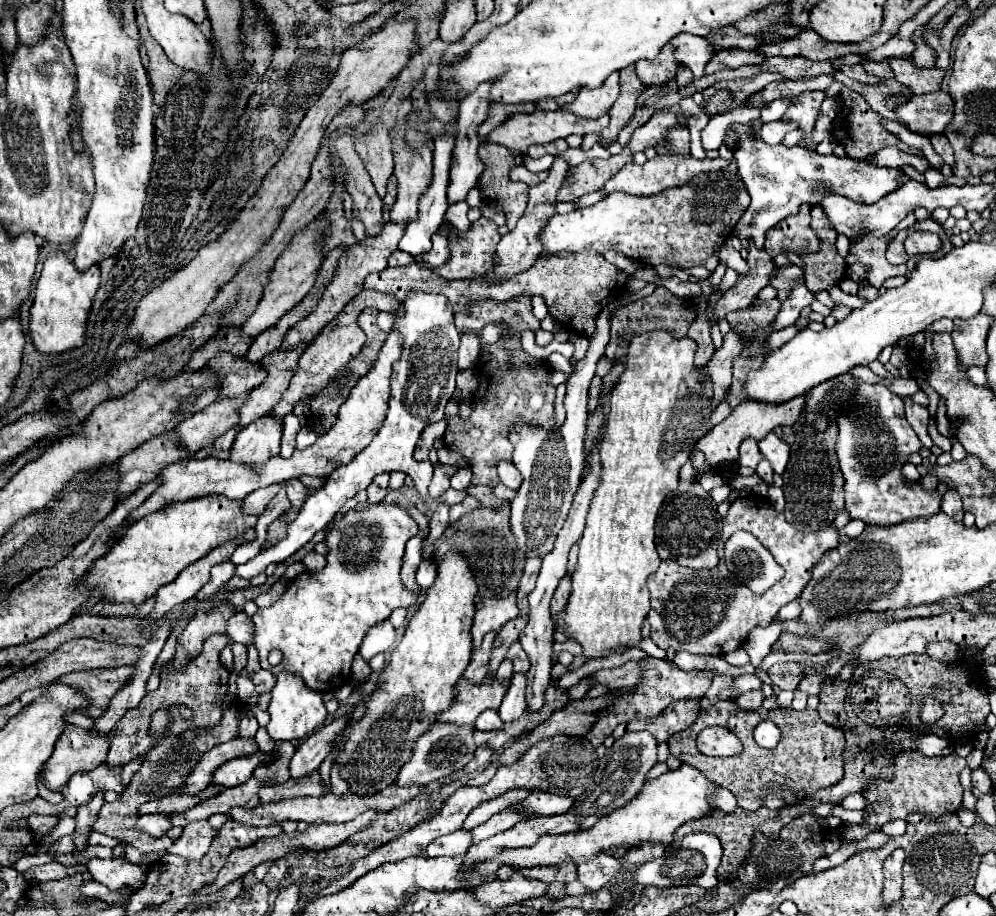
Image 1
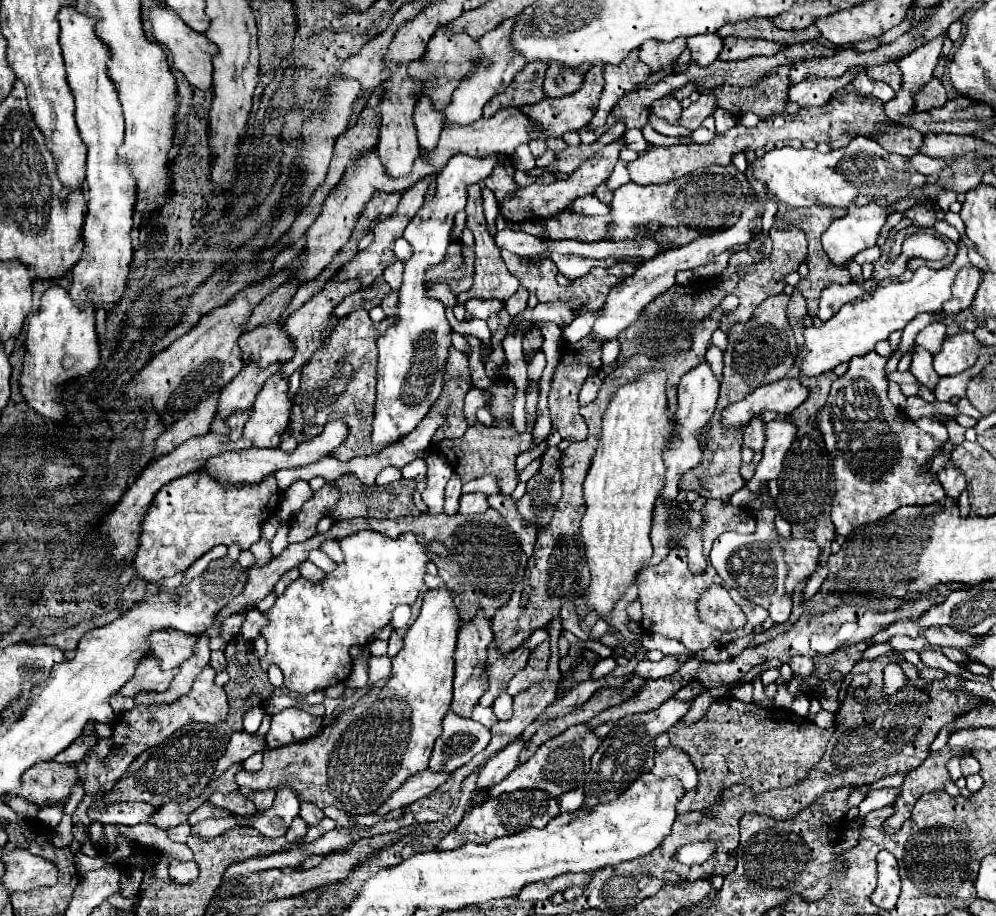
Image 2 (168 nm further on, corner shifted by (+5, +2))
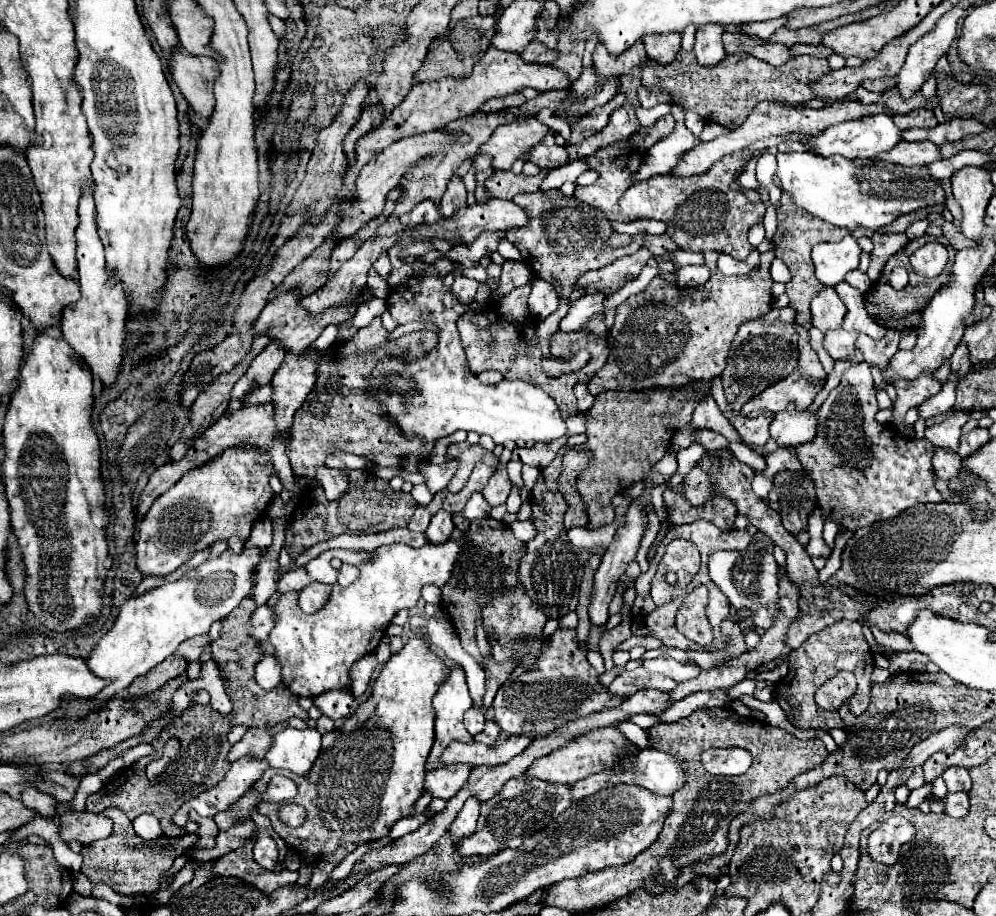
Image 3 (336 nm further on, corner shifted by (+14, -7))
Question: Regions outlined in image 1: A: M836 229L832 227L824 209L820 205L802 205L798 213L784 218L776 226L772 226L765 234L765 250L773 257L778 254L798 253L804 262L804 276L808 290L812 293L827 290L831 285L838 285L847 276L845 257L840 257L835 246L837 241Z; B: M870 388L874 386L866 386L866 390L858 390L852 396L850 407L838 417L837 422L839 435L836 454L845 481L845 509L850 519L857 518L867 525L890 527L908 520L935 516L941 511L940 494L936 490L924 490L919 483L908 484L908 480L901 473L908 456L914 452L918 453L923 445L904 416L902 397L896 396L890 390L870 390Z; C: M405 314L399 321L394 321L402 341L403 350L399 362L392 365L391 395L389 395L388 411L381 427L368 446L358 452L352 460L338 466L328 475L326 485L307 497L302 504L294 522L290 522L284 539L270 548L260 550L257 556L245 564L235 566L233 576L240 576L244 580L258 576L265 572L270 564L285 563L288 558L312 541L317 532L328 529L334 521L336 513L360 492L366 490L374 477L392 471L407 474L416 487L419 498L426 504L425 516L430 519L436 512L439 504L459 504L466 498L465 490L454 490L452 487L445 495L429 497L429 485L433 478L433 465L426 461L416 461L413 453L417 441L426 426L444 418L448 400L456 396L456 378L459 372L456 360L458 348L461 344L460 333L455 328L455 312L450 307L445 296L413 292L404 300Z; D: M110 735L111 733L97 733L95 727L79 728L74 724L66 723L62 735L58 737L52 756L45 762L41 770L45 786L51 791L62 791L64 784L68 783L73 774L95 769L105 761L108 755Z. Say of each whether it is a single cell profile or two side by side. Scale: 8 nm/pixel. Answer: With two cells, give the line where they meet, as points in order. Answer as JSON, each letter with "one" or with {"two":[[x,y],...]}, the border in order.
{"A":{"two":[[811,207],[810,226],[817,236],[818,249],[798,253]]},"B":"one","C":"one","D":"one"}

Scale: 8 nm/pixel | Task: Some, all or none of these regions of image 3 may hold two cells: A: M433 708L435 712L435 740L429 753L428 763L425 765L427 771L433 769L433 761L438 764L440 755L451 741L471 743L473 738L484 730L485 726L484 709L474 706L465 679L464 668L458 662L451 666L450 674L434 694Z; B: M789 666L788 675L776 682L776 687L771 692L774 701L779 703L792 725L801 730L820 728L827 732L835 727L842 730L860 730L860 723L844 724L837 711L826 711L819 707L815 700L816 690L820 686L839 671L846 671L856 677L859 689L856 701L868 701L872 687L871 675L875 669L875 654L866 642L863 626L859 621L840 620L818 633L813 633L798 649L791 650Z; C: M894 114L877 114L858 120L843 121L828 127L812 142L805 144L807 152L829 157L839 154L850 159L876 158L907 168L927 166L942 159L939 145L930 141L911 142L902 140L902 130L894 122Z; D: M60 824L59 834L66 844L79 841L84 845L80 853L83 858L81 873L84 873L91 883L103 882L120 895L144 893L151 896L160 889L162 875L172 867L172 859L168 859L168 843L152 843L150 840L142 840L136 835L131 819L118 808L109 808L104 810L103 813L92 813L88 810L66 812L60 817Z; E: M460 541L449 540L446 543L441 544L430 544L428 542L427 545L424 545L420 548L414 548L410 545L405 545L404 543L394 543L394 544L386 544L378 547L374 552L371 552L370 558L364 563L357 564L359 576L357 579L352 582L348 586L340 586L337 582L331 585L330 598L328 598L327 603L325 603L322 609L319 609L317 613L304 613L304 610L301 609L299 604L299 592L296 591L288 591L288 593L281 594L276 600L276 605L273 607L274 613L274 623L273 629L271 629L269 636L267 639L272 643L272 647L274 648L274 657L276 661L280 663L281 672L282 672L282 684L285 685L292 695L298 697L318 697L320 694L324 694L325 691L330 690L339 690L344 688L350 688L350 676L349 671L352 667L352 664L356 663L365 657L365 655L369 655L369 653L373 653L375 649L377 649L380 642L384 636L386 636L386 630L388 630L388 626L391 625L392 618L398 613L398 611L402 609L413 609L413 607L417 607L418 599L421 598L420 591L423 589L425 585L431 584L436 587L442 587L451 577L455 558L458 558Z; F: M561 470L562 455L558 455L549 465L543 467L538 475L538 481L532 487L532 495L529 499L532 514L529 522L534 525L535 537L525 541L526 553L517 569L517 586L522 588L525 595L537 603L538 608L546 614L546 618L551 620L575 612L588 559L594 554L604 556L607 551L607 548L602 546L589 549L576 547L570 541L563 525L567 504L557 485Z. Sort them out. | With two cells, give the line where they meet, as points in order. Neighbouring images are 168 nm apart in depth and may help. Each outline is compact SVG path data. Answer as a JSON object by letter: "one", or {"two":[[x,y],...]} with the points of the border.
{"A":{"two":[[473,706],[462,716],[462,724],[473,737]]},"B":"one","C":{"two":[[902,140],[888,150],[874,157]]},"D":{"two":[[102,813],[111,820],[111,831],[107,836],[84,845]]},"E":"one","F":"one"}

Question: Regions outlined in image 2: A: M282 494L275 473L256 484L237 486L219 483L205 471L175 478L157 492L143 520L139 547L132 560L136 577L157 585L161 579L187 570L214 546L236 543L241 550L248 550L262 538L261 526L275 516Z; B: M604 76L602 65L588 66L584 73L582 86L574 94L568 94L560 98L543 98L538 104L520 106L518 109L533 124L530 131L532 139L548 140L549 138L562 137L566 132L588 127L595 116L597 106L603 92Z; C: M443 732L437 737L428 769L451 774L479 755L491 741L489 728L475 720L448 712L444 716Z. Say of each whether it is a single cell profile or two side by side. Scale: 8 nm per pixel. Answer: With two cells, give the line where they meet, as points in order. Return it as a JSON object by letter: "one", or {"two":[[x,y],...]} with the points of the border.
{"A":"one","B":"one","C":"one"}

